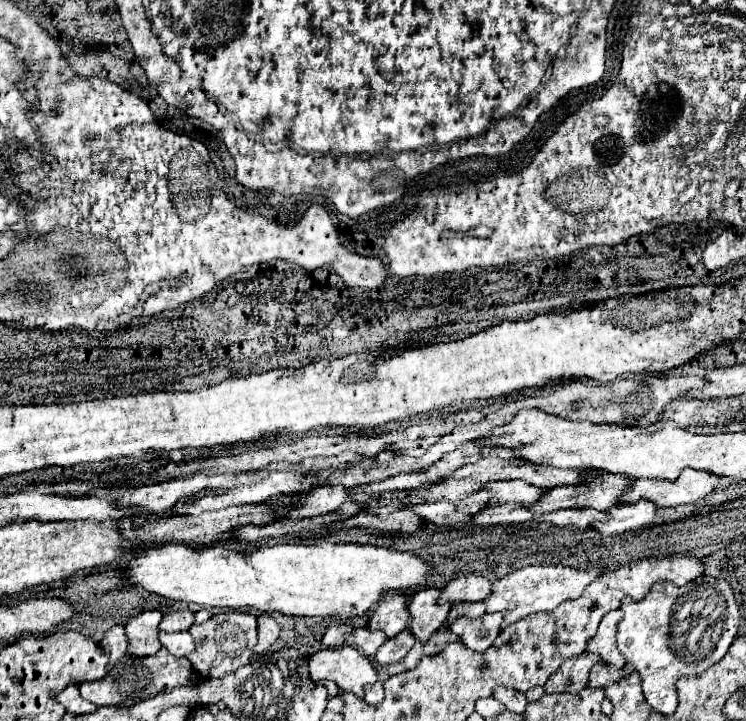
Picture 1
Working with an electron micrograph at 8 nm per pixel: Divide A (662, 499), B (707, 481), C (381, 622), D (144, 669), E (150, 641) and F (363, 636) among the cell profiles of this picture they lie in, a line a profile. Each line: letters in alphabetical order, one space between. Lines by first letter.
A B
C
D
E
F

